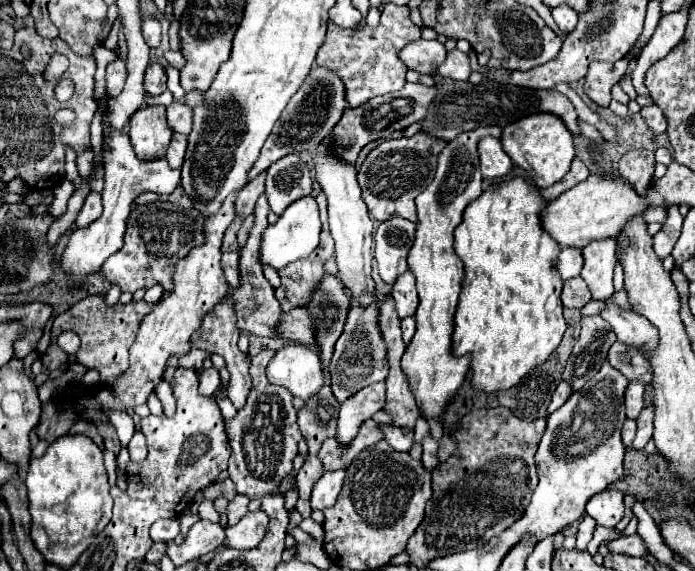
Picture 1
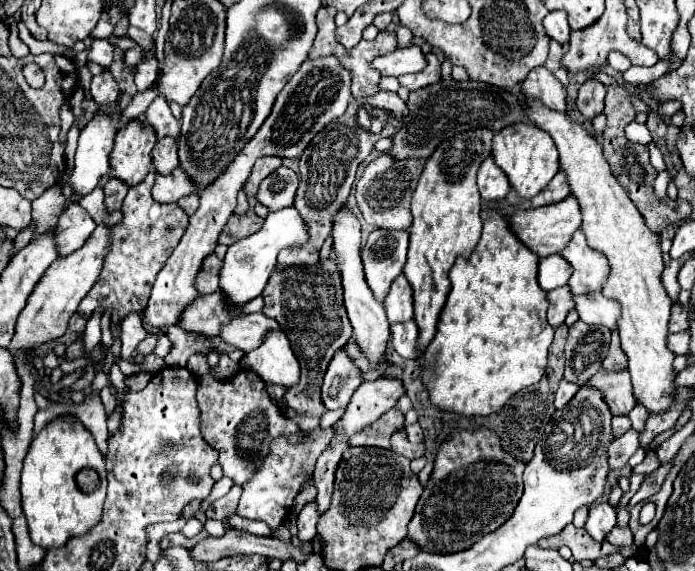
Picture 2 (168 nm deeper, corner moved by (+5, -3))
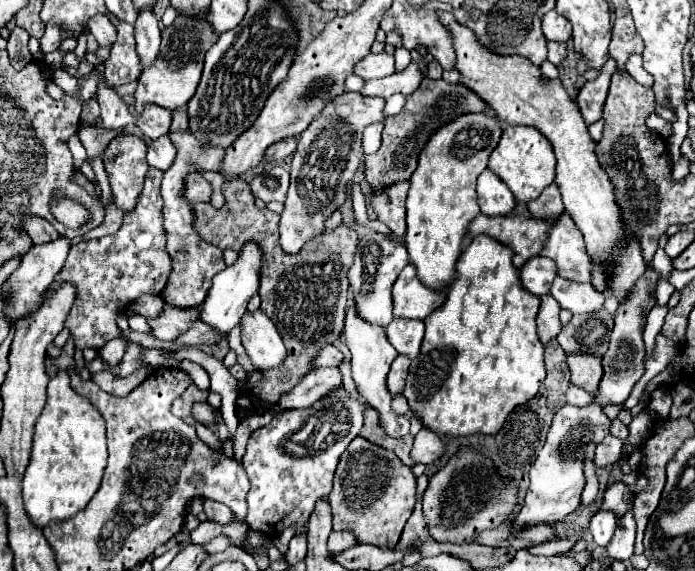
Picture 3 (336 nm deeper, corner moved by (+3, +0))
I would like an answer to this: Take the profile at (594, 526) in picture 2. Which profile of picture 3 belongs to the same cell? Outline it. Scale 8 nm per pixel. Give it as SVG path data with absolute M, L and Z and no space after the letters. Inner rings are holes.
M600 510L592 516L590 520L590 532L594 536L594 542L598 546L606 546L614 534L618 526L618 520L616 520L616 514L610 512L610 510Z

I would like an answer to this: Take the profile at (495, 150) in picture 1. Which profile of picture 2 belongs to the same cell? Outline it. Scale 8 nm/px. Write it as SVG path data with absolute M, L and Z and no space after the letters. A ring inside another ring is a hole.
M490 157L484 159L484 163L478 169L478 191L480 191L480 197L488 203L502 201L510 191L506 173Z

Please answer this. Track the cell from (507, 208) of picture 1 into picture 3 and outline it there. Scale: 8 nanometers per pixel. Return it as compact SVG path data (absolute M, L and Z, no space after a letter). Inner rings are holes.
M480 234L472 238L470 246L458 260L458 278L448 290L448 300L436 308L426 322L424 342L428 350L420 350L412 364L406 380L404 396L410 408L422 418L424 426L434 432L462 436L462 434L496 434L506 416L520 404L530 402L546 376L544 346L536 332L536 314L540 298L522 288L520 270L514 268L514 254L498 240Z

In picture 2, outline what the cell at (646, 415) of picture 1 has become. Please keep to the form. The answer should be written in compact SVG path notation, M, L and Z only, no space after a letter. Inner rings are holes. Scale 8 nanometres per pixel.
M630 429L622 437L614 439L608 447L608 467L622 469L638 447L640 447L640 441L638 441L638 433L634 429Z

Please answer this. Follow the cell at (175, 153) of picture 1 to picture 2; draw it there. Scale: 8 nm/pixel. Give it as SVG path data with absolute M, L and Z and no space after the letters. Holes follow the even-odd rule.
M172 137L158 139L152 149L152 163L160 175L170 175L178 165L178 145Z

